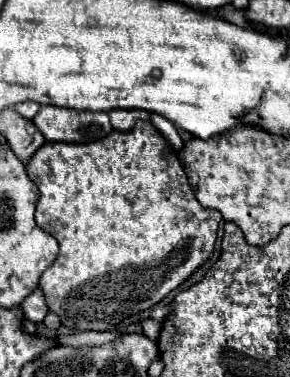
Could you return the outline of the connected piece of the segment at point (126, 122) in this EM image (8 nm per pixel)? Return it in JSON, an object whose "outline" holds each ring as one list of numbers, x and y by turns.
{"outline":[[115,109,109,113,109,117,111,117,113,129,117,129,117,131,131,131,133,125,135,125,139,119,148,120,150,118,150,113,137,109]]}

